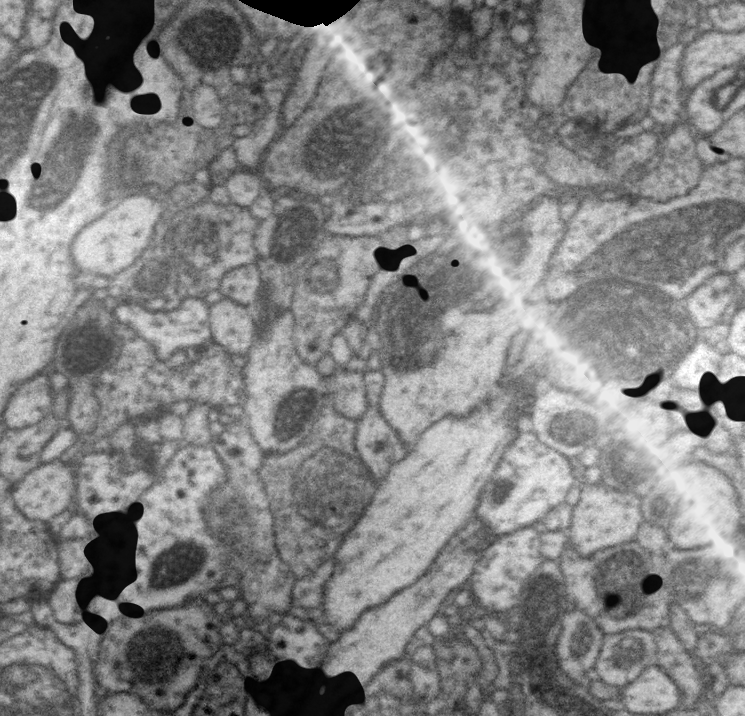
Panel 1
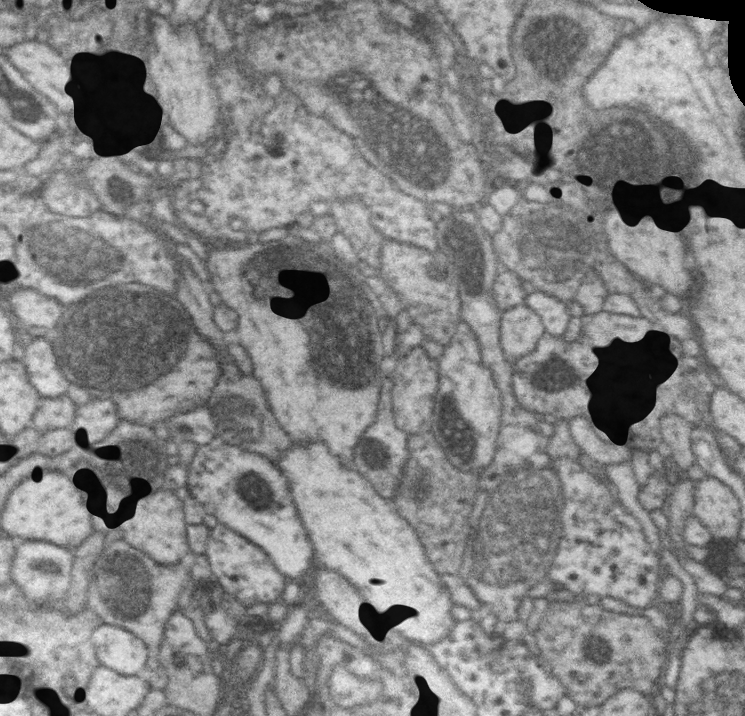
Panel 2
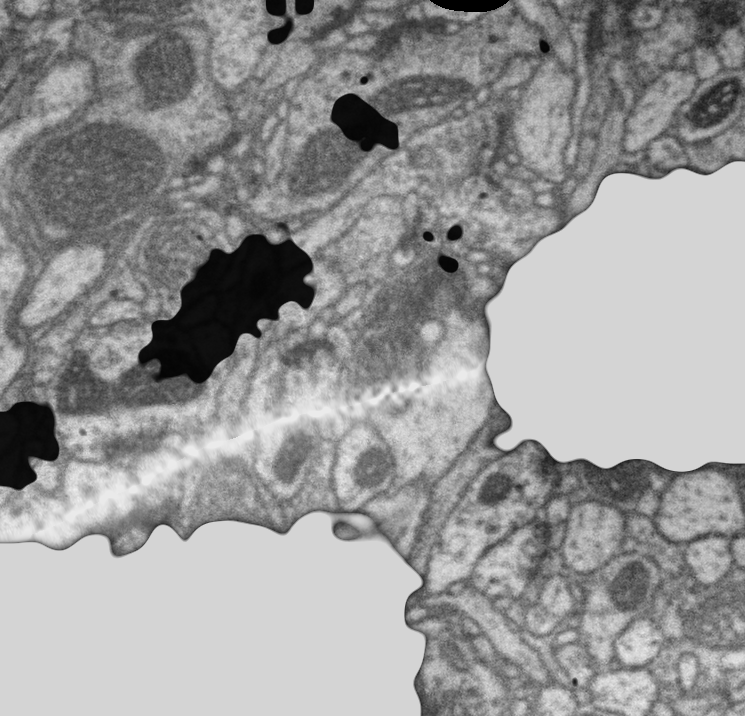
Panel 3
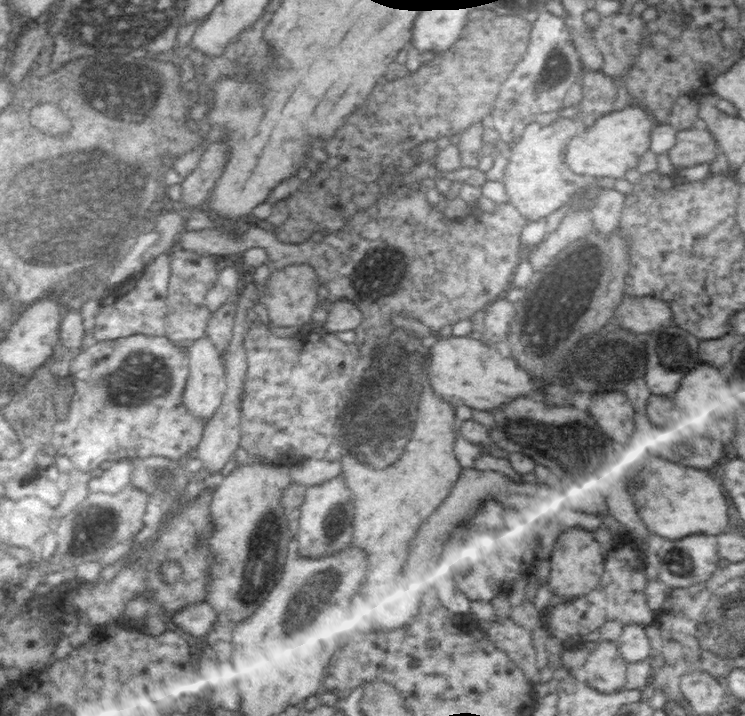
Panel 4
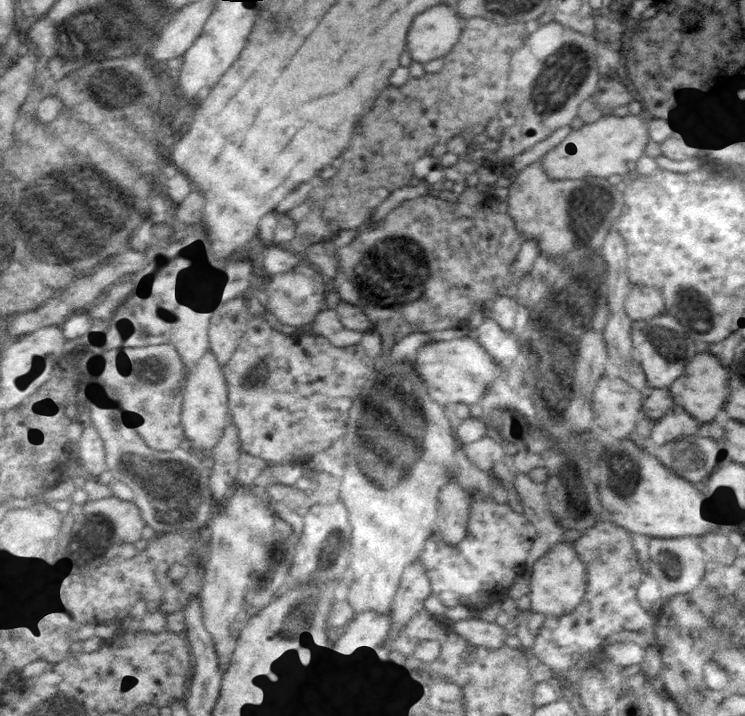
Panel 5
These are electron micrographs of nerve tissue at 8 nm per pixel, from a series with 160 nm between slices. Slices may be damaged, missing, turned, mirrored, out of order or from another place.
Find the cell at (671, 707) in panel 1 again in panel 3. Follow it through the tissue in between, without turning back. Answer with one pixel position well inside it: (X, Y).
(632, 693)

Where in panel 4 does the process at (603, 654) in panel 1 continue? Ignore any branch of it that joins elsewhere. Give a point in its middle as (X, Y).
(635, 645)

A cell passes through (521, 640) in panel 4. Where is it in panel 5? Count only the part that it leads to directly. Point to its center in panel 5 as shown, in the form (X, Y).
(492, 636)

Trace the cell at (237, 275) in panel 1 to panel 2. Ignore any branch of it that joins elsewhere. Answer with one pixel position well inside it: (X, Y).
(508, 291)

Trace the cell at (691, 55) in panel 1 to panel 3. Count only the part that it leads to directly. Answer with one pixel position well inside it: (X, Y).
(658, 104)

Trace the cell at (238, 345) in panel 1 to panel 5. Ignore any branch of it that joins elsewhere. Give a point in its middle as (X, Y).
(206, 404)

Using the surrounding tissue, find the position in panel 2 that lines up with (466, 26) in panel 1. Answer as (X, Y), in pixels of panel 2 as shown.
(273, 32)

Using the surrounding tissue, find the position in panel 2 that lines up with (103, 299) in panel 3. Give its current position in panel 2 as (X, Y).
(632, 296)

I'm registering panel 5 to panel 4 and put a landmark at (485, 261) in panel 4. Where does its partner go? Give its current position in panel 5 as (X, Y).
(493, 257)

